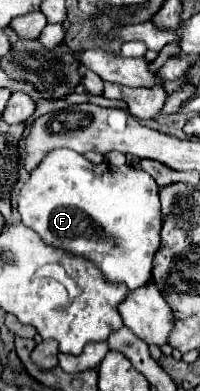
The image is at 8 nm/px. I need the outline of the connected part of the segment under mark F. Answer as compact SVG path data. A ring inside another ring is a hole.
M66 148L52 150L32 170L28 182L22 186L16 200L16 210L22 218L22 224L38 232L46 244L94 260L110 282L122 282L130 290L134 290L138 286L144 286L152 278L150 270L152 270L154 254L160 248L162 220L160 220L158 184L144 170L134 168L130 164L118 168L112 166L104 168L104 162L92 164L74 150L66 150ZM148 234L150 234L150 254L142 252L146 250Z

